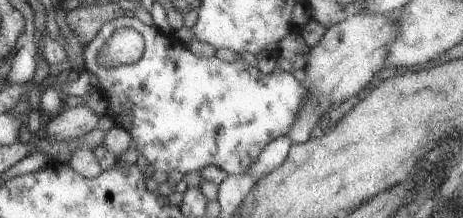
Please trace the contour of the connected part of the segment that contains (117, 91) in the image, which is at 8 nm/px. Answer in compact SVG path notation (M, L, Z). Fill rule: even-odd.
M127 16L102 24L96 35L83 47L83 69L98 78L97 91L108 103L107 115L129 133L135 150L146 159L153 171L166 175L171 171L185 174L208 164L218 166L227 174L246 173L270 141L287 135L299 107L307 97L305 83L296 81L289 71L274 68L263 75L256 66L248 65L243 59L228 63L215 55L209 58L196 57L172 34L167 35L155 26L149 27L137 18ZM118 28L132 28L140 33L145 43L143 54L133 64L101 66L97 63L97 53Z

